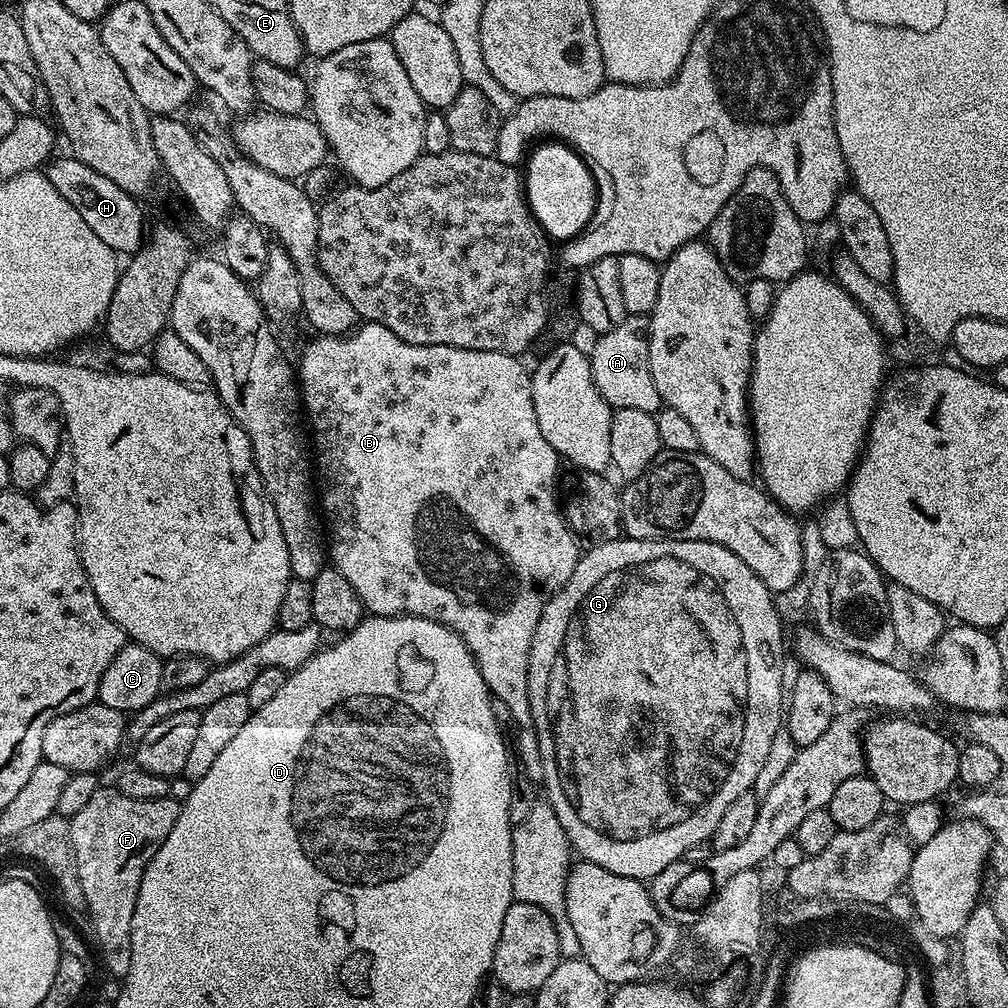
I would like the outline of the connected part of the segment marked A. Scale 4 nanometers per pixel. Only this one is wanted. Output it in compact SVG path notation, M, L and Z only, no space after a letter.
M627 315L621 324L614 326L614 330L599 333L590 357L594 386L598 386L602 398L612 405L613 409L646 410L655 414L662 407L658 386L654 386L654 378L650 374L647 337L649 331L648 316Z

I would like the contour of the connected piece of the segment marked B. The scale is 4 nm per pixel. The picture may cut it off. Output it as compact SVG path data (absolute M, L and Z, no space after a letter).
M364 322L346 336L322 336L317 335L316 340L312 340L304 348L304 353L298 360L298 383L302 397L302 408L306 413L307 423L310 425L310 440L314 445L314 464L318 469L318 500L322 505L323 515L326 517L326 532L330 537L330 564L338 569L342 578L354 586L354 594L363 602L365 609L374 616L424 616L428 620L437 620L440 624L445 624L450 630L457 632L462 638L464 645L472 652L472 657L476 660L478 670L482 678L488 684L488 690L498 701L499 707L512 715L512 720L516 723L516 748L514 744L514 756L520 759L519 767L528 775L528 779L533 782L543 781L544 767L542 766L542 754L538 750L538 734L534 726L534 718L530 710L530 690L528 689L528 667L530 666L530 646L534 642L534 630L538 630L538 618L542 618L542 610L546 602L563 586L570 574L574 574L574 566L580 561L582 548L576 545L576 540L572 537L572 532L568 529L568 524L564 521L564 516L560 513L560 504L556 501L556 492L552 487L556 484L556 471L562 465L561 457L556 455L554 446L546 442L546 437L542 435L542 430L538 427L538 414L534 414L534 398L532 397L532 378L529 369L523 368L517 357L507 356L501 352L483 352L482 350L462 350L454 346L418 346L417 344L407 344L398 338L386 326Z

